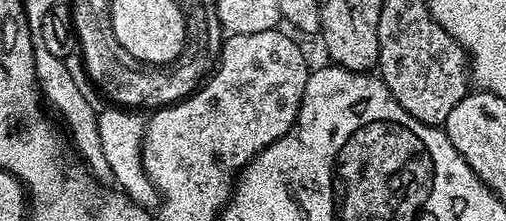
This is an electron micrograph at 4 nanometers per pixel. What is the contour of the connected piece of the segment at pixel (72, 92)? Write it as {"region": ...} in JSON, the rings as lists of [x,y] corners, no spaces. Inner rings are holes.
{"region":[[[33,23],[30,26],[30,36],[33,41],[33,63],[34,72],[37,74],[38,84],[41,94],[45,100],[54,105],[60,113],[77,151],[84,157],[87,170],[93,175],[94,179],[103,187],[113,186],[116,182],[114,173],[110,169],[110,163],[106,161],[102,144],[100,142],[100,133],[97,130],[98,111],[97,108],[88,104],[79,88],[73,82],[69,70],[67,70],[64,60],[53,56],[45,48],[44,37],[41,36],[40,23]]]}

